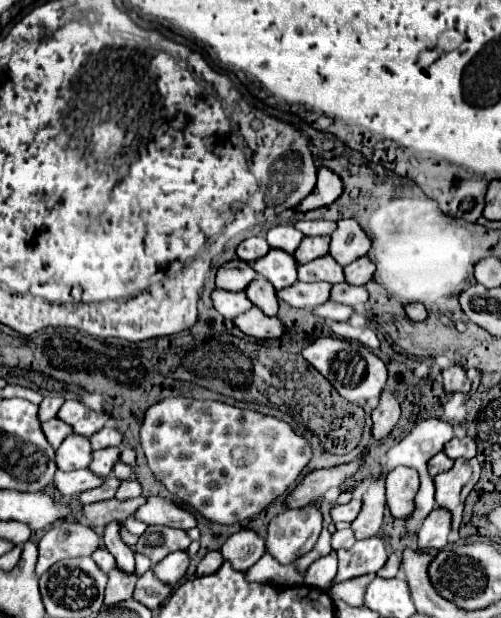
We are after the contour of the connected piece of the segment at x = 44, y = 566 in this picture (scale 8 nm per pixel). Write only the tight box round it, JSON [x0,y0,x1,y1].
[36,522,100,576]

